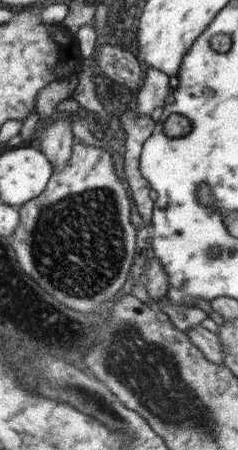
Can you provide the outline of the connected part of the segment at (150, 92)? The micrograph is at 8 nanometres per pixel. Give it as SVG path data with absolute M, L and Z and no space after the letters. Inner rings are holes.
M147 68L137 89L135 110L149 116L155 107L162 107L168 91L168 76L154 68Z

